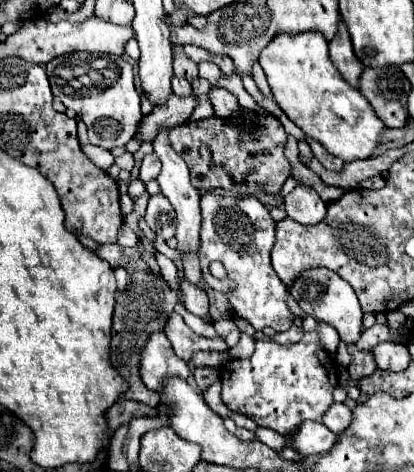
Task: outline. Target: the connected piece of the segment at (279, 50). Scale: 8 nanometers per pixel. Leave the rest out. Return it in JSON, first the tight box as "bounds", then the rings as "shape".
{"bounds":[259,32,385,162],"shape":[[[303,32],[299,36],[279,36],[271,40],[259,56],[271,94],[291,122],[309,138],[317,140],[329,154],[343,162],[367,160],[379,148],[385,124],[379,120],[367,98],[349,86],[329,60],[327,40],[321,32]]]}

